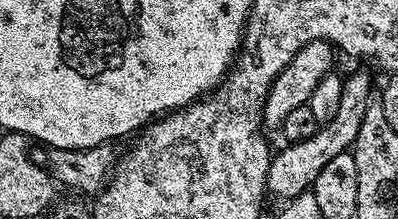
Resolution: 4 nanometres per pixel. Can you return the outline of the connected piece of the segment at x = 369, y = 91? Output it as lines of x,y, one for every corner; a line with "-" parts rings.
346,78
342,85
342,97
340,98
339,109
335,117
324,125
318,126
315,134
300,141
290,142
281,152
274,154
269,160
269,172
265,186
270,196
278,195
281,201
288,201
296,195
302,195
304,191
310,190
319,177
319,173
339,153
350,150
359,137
359,128
363,125
363,117
367,114
369,104
375,95
373,83
369,79

